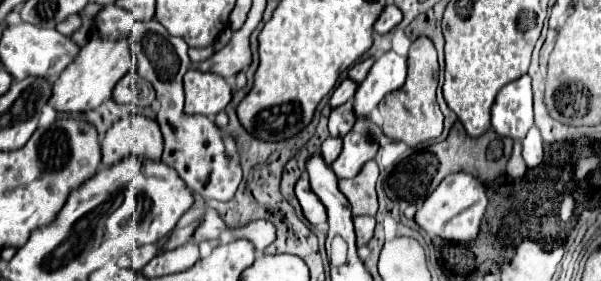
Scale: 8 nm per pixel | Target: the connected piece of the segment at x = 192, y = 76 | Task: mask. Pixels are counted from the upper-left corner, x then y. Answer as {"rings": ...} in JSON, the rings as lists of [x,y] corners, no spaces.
{"rings":[[[189,70],[185,74],[185,112],[215,116],[231,102],[231,86],[213,72]]]}

